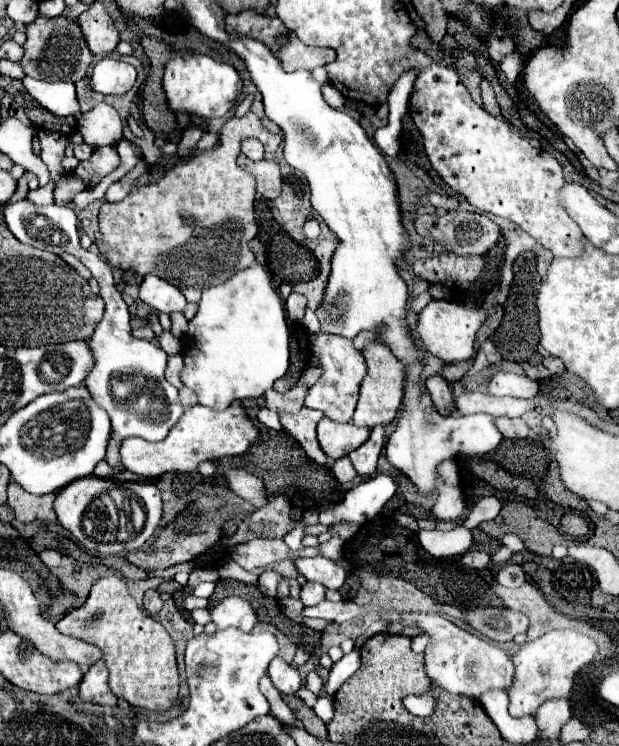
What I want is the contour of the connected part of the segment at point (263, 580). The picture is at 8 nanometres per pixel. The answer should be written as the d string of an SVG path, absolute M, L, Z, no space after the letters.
M264 571L262 575L260 575L260 579L258 579L258 589L266 595L266 597L276 597L276 585L278 585L278 575L276 573L272 573L272 571Z

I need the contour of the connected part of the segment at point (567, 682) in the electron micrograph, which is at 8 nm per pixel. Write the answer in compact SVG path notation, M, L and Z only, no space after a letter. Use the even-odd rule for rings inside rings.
M554 629L536 641L524 643L518 649L518 653L512 657L516 673L514 673L514 687L510 687L508 691L510 715L514 717L536 715L542 703L550 699L570 697L574 675L580 671L580 667L592 663L596 653L598 653L598 645L590 637L572 629Z

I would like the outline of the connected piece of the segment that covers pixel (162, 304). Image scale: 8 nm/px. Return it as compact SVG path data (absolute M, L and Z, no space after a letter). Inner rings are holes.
M146 275L142 285L140 285L140 299L150 305L150 309L160 311L160 313L176 313L184 311L186 299L184 295L174 289L174 285L166 283L164 279L156 275Z

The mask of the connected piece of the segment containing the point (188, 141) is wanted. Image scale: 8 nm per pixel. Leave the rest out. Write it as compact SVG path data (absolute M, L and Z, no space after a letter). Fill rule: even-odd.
M198 127L186 129L184 135L182 135L182 141L180 141L180 145L178 145L178 157L180 157L180 159L190 157L190 155L194 153L196 143L200 141L200 137L202 137L202 129L198 129Z

